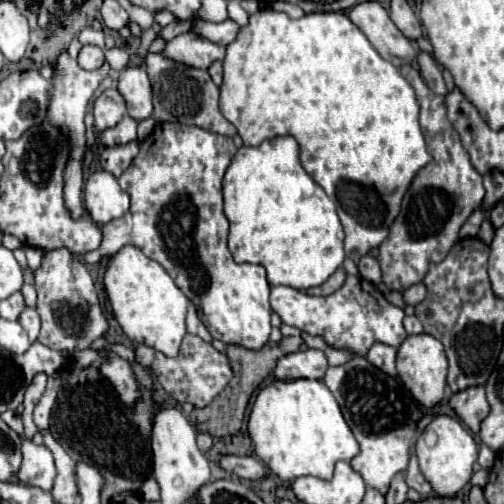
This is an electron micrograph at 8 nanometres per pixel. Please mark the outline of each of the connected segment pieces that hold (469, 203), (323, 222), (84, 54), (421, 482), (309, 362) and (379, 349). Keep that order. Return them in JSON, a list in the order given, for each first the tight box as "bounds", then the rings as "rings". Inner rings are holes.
[{"bounds":[377,66,485,292],"rings":[[[403,66],[401,74],[417,94],[417,102],[421,106],[421,132],[433,162],[415,174],[407,194],[403,196],[401,212],[391,224],[389,236],[379,246],[377,260],[381,264],[383,282],[387,288],[397,292],[405,292],[409,286],[419,284],[425,278],[429,264],[441,262],[447,256],[459,238],[461,226],[471,212],[481,206],[485,196],[481,174],[469,162],[469,154],[461,146],[457,130],[447,120],[443,96],[437,96],[427,88],[415,66]]]},{"bounds":[223,136,343,290],"rings":[[[293,136],[269,138],[257,148],[241,146],[223,176],[223,198],[225,218],[229,220],[229,250],[235,262],[265,266],[269,284],[307,290],[323,284],[343,264],[343,228],[335,212],[335,202],[303,170],[299,162],[299,146]]]},{"bounds":[77,46,105,70],"rings":[[[83,46],[77,56],[77,62],[85,70],[95,70],[105,62],[105,56],[103,56],[103,50],[97,46]]]},{"bounds":[405,454,431,496],"rings":[[[413,454],[411,456],[411,462],[407,466],[407,472],[405,472],[405,478],[407,478],[407,486],[409,488],[415,488],[421,496],[429,496],[431,494],[431,484],[423,478],[419,466],[417,466],[417,456]]]},{"bounds":[273,350,327,380],"rings":[[[305,350],[305,352],[293,352],[283,356],[273,374],[277,380],[295,380],[295,378],[309,378],[309,380],[319,380],[325,376],[327,370],[327,356],[323,350]]]},{"bounds":[367,342,397,376],"rings":[[[375,342],[375,346],[371,346],[371,350],[367,352],[367,360],[371,364],[375,364],[379,370],[387,372],[389,376],[395,376],[397,374],[397,370],[395,370],[395,354],[397,354],[397,350],[393,346]]]}]

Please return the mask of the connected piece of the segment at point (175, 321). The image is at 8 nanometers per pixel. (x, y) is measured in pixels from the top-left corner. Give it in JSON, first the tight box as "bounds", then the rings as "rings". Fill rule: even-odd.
{"bounds":[103,246,189,356],"rings":[[[123,246],[123,250],[111,256],[103,274],[103,284],[113,316],[129,340],[135,344],[151,346],[165,356],[175,356],[179,352],[181,340],[187,332],[185,316],[189,300],[175,286],[161,264],[147,258],[137,246]]]}

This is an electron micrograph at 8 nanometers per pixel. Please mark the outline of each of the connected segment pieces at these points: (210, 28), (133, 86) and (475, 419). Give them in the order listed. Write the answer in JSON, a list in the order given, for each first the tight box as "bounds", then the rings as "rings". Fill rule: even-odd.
[{"bounds":[193,20,239,46],"rings":[[[223,20],[219,24],[211,24],[211,22],[197,22],[195,28],[193,28],[197,34],[205,36],[207,40],[215,42],[215,44],[221,44],[221,46],[227,46],[235,40],[237,32],[239,32],[239,24],[235,24],[233,20]]]},{"bounds":[119,66,153,120],"rings":[[[127,66],[119,74],[119,92],[127,102],[127,114],[135,120],[145,120],[153,112],[151,84],[147,72],[139,66]]]},{"bounds":[449,386,489,432],"rings":[[[469,386],[467,390],[461,390],[459,394],[451,394],[449,406],[473,432],[479,432],[481,420],[489,414],[489,404],[487,404],[483,386]]]}]

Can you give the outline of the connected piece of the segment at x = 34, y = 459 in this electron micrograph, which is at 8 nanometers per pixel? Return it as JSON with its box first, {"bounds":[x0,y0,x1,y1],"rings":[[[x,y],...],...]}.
{"bounds":[19,440,55,492],"rings":[[[25,440],[19,478],[29,486],[37,486],[41,490],[51,492],[51,486],[55,482],[55,462],[51,450],[47,450],[43,444],[37,446],[31,440]]]}

